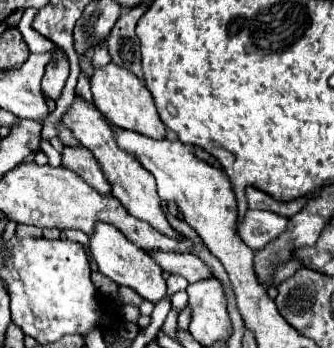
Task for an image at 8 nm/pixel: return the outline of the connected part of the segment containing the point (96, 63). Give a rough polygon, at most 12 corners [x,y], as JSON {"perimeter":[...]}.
{"perimeter":[[95,46],[93,68],[111,62],[105,46]]}

